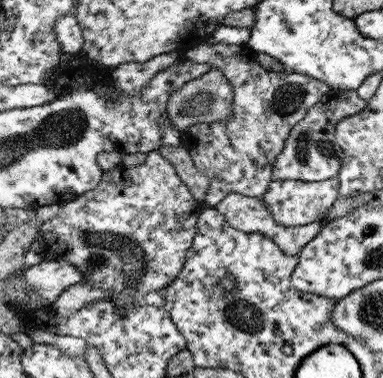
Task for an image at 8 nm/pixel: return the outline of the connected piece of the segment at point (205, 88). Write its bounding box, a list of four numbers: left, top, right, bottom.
[166,69,234,131]

